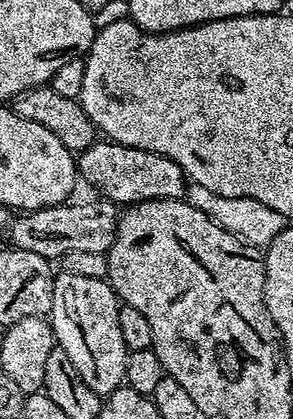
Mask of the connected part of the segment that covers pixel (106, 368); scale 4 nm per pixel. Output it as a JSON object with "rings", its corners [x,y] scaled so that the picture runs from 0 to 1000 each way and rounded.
{"rings":[[[208,644],[181,663],[184,718],[171,745],[177,795],[191,802],[191,826],[208,828],[239,852],[266,900],[348,947],[427,921],[430,852],[440,833],[416,814],[416,785],[403,778],[413,721],[365,663],[266,661],[266,652]]]}

